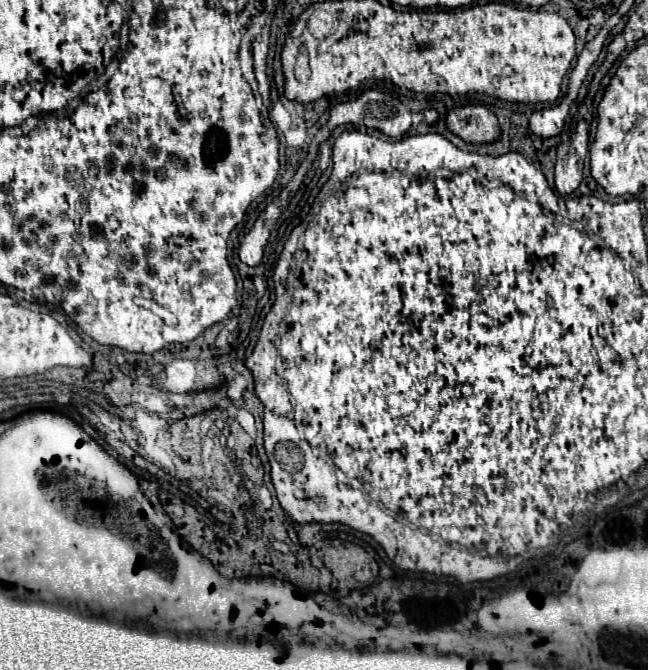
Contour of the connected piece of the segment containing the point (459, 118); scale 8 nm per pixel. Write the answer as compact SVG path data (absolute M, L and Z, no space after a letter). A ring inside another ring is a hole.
M469 104L447 112L445 124L455 136L471 144L493 142L501 134L495 114L479 104Z

